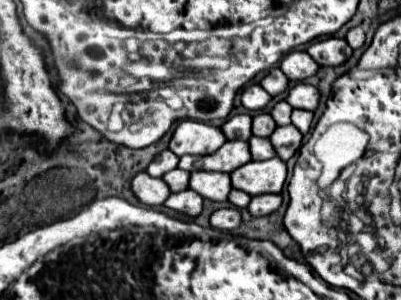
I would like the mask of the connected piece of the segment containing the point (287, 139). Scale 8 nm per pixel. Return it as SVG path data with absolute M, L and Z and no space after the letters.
M287 124L287 126L279 126L273 134L271 134L271 144L275 146L277 150L277 156L281 160L289 160L301 146L301 140L303 140L303 134L293 126L293 124Z

